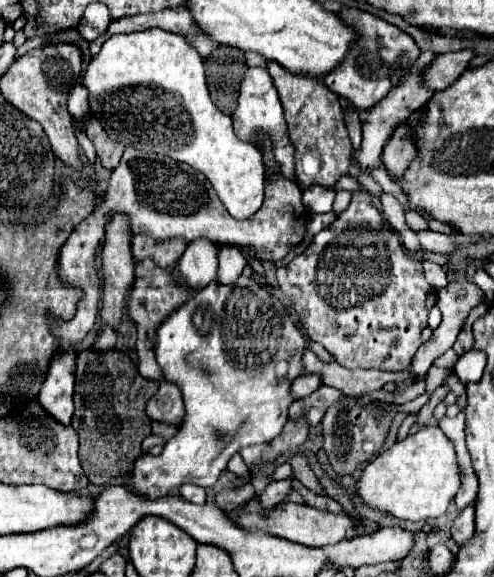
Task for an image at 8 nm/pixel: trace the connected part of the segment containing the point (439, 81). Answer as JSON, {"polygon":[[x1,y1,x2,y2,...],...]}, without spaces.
{"polygon":[[464,49,456,53,442,53,440,57,436,57,432,67,426,69,426,87,434,91,444,91,468,69,474,55,476,53,472,49]]}

